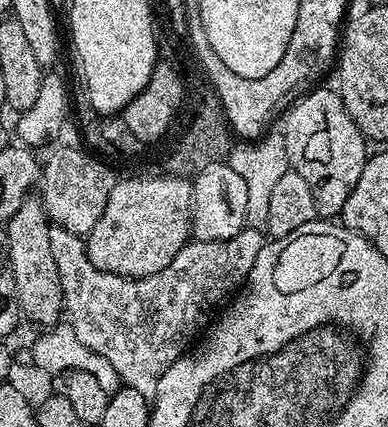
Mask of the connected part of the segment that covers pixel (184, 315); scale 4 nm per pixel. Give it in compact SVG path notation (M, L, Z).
M52 226L50 229L50 252L54 256L54 264L58 264L66 318L78 340L82 340L82 344L86 344L86 348L92 352L98 352L98 356L106 356L106 360L114 364L114 370L118 372L123 385L142 392L142 396L150 400L156 397L158 380L162 380L166 368L177 362L193 345L197 335L209 325L213 317L212 309L227 294L235 295L247 283L254 260L258 260L258 252L262 252L265 241L261 231L251 228L242 229L238 236L230 236L230 240L221 242L192 240L180 249L170 264L166 264L166 268L162 268L162 272L154 272L145 278L123 278L102 272L90 264L86 242L81 235L66 232L66 228L61 226Z

